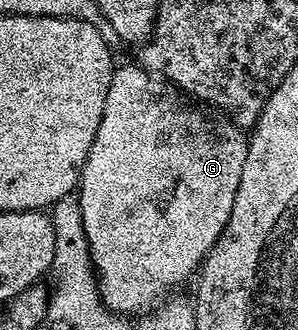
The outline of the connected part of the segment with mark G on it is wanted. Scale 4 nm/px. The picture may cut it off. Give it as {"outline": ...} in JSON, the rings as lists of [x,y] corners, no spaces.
{"outline":[[[132,63],[132,65],[123,65],[120,69],[118,66],[112,72],[109,95],[105,95],[105,111],[101,115],[97,135],[93,135],[93,147],[89,147],[89,155],[83,165],[83,173],[79,177],[77,186],[81,219],[84,220],[84,231],[91,251],[91,259],[94,261],[93,269],[98,276],[99,299],[112,313],[146,314],[148,311],[162,306],[165,298],[176,292],[174,289],[178,285],[183,285],[191,276],[191,280],[196,276],[197,270],[207,257],[207,252],[214,247],[215,240],[221,236],[223,229],[229,223],[229,215],[233,211],[233,199],[237,195],[237,187],[241,183],[241,171],[245,167],[248,140],[248,134],[238,125],[234,125],[222,115],[216,115],[214,112],[192,103],[170,81],[163,80],[157,73],[150,73],[142,65]]]}

